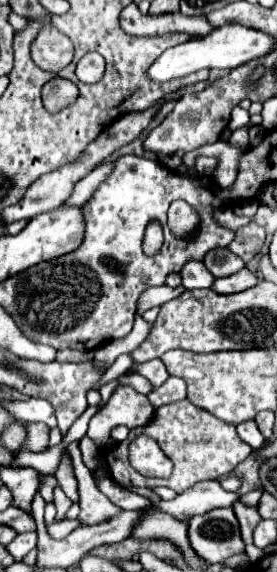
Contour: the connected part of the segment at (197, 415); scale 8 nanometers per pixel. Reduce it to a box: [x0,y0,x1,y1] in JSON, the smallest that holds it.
[106,400,252,494]

